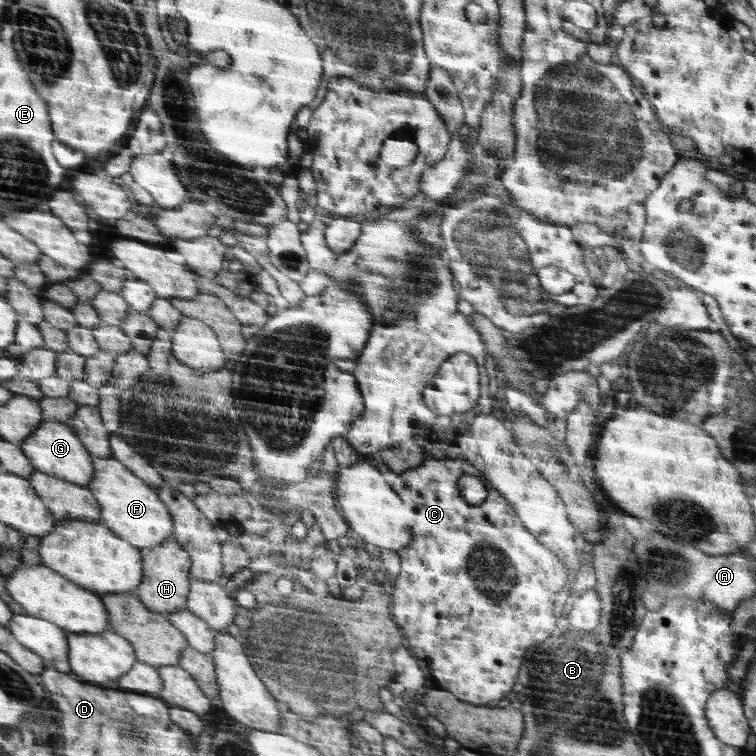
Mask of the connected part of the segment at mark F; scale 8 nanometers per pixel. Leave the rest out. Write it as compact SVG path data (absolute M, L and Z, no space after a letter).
M113 456L94 457L96 477L88 485L101 506L101 518L111 531L139 549L154 548L168 541L172 534L172 516L158 497L157 488L145 483L138 475Z

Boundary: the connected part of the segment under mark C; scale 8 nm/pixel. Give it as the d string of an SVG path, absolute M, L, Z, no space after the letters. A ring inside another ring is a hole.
M446 457L425 459L416 468L392 475L392 481L394 482L394 490L404 500L404 507L413 529L413 541L405 549L397 551L402 570L395 578L394 618L398 620L398 626L405 630L406 638L408 638L407 644L410 644L410 648L414 652L413 656L419 660L420 666L425 669L429 678L432 676L430 680L438 682L436 686L451 692L456 698L464 702L478 706L494 707L497 703L496 700L500 704L500 700L506 698L508 692L512 690L512 686L516 682L516 676L518 676L518 670L521 670L522 661L529 650L550 638L550 634L556 626L556 616L554 616L554 610L552 610L552 596L558 594L558 590L562 590L562 586L566 582L566 570L558 562L556 554L549 547L544 548L539 540L540 544L536 542L535 535L526 530L528 527L520 522L508 499L500 491L494 490L491 485L486 484L482 472L473 463L466 462L464 459ZM462 476L474 476L482 480L482 484L486 488L486 494L488 494L482 503L478 505L470 504L462 499L462 495L458 491L458 478L462 478Z

